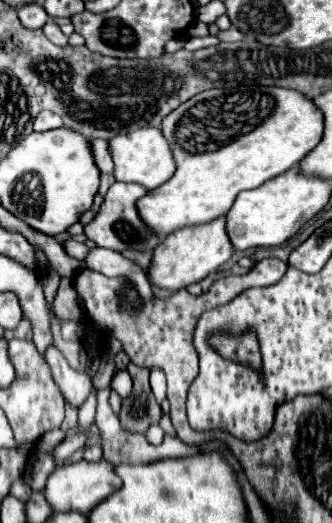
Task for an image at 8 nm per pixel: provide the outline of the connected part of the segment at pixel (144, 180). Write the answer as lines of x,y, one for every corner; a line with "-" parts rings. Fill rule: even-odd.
140,128
140,130
130,132
130,134
114,136
108,142
108,152
112,154
112,160
114,160
112,174
118,182
136,182
148,190
158,188
160,184
170,180
174,170
176,170
170,146
158,128

